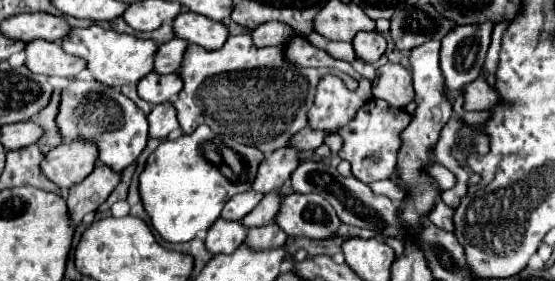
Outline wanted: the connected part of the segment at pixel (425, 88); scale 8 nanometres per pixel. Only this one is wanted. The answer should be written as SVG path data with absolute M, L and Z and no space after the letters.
M428 41L410 53L410 63L412 63L412 77L414 77L414 91L416 91L416 113L412 115L412 123L402 131L402 151L398 157L398 181L406 185L408 189L408 201L402 203L402 213L400 217L412 225L414 229L420 229L420 219L428 215L432 209L434 201L438 199L440 191L436 189L436 183L424 173L424 167L428 167L430 161L430 149L434 147L440 129L452 115L452 105L444 99L444 77L438 65L438 51L440 51L440 41Z

